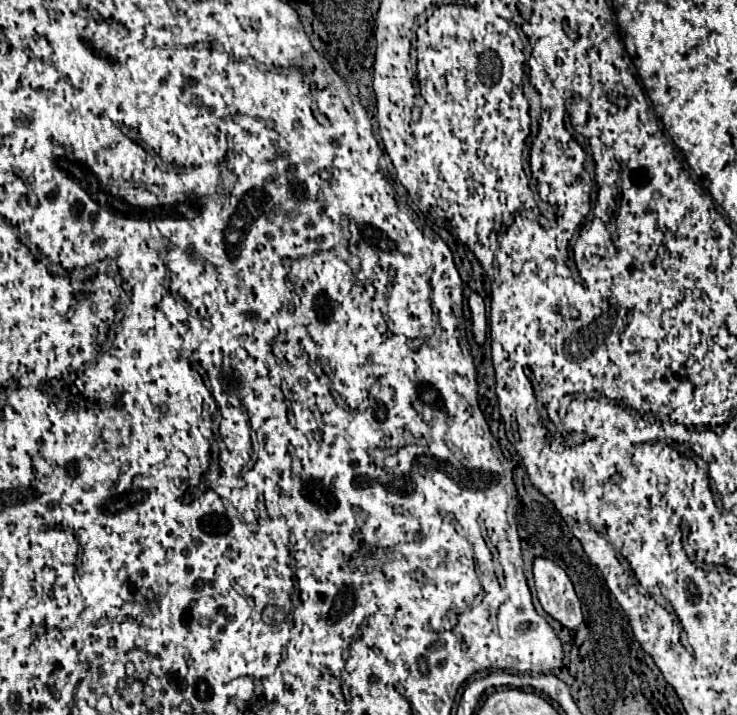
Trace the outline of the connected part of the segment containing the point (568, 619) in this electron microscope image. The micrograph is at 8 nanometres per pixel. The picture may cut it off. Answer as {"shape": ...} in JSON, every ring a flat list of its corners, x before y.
{"shape":[[548,558,534,560,534,582,542,608,564,628,578,628,584,622,580,600,566,572]]}

